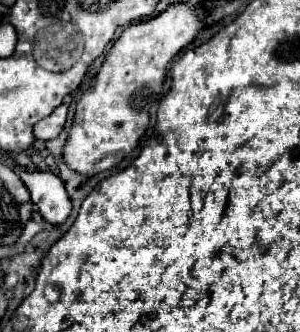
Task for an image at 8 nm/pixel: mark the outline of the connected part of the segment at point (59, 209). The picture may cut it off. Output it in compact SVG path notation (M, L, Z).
M22 172L20 176L44 220L62 224L72 210L64 182L54 172Z

